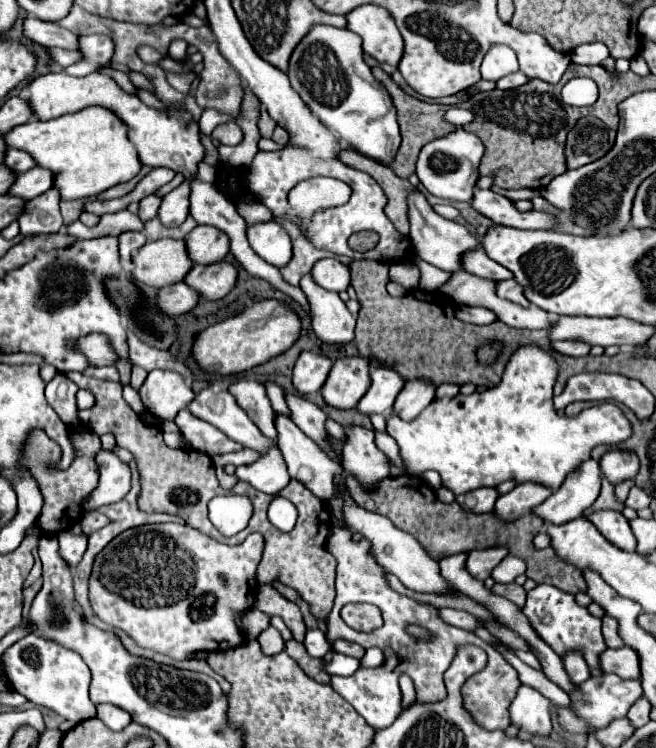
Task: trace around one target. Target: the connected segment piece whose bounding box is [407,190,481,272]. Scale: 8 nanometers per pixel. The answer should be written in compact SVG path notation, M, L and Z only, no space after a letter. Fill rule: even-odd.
M413 190L409 192L407 196L407 208L409 208L409 224L411 224L411 232L409 232L409 242L411 242L411 248L417 256L421 256L425 262L441 268L441 270L447 270L447 272L457 272L461 268L461 256L467 252L467 250L473 250L477 248L481 242L477 236L469 234L469 230L453 220L447 220L443 216L439 216L433 206L427 202L425 194L419 192L419 190Z

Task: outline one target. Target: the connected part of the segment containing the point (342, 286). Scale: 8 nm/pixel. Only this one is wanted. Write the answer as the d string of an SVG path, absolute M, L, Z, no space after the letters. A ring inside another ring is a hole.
M323 258L319 260L313 270L313 280L325 288L325 290L333 290L333 292L343 292L347 290L349 282L351 282L351 272L349 266L343 264L337 258Z

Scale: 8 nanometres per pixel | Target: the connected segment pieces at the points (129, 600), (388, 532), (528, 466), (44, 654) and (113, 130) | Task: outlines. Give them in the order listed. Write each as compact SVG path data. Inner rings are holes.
M169 522L129 528L115 536L95 558L89 580L89 600L93 612L103 622L125 630L139 646L163 652L175 660L185 660L189 654L199 650L229 650L245 642L235 616L237 612L247 612L247 608L253 608L259 588L255 570L261 562L261 554L261 534L249 534L245 542L227 546L187 524Z
M345 490L345 506L343 506L343 512L345 512L345 522L359 534L363 534L367 540L371 540L371 552L373 556L377 558L377 562L389 572L389 574L395 574L409 590L413 592L423 592L423 594L455 594L457 588L451 586L447 580L443 580L441 572L439 572L439 564L427 556L427 552L419 546L419 542L407 534L407 532L401 532L399 528L395 528L391 524L389 518L381 516L381 514L375 514L375 512L367 512L363 508L359 508L353 498L349 496L349 492Z
M535 344L517 348L503 372L503 380L483 392L473 392L469 396L457 394L455 398L433 400L417 420L403 422L393 410L385 412L387 432L395 438L399 454L405 462L409 474L423 474L435 470L441 474L443 486L449 488L455 496L483 486L499 486L505 480L515 482L539 482L551 488L553 492L563 484L565 476L591 458L591 450L597 444L617 446L619 442L631 436L631 424L625 414L613 402L603 402L593 408L583 410L575 418L557 416L553 408L553 384L557 380L557 362L555 358Z
M27 634L3 652L1 664L11 688L35 706L49 708L71 722L83 722L95 716L95 704L89 700L91 672L77 652L41 636Z
M89 106L89 108L79 110L75 114L65 114L65 116L59 116L55 120L47 120L47 122L37 120L37 118L29 120L27 124L21 124L15 130L7 132L5 140L11 148L19 148L19 150L29 152L37 160L39 166L53 170L55 188L59 188L61 200L79 200L79 198L97 196L99 192L103 192L115 184L131 180L133 176L139 174L139 170L143 166L139 156L137 156L135 146L131 144L131 140L127 136L127 126L115 116L113 110L103 108L103 106Z

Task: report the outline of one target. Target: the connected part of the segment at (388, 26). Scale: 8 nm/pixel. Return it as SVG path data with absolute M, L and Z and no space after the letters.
M359 6L347 16L347 28L361 36L363 50L379 62L397 66L403 58L403 38L391 18L381 6Z

